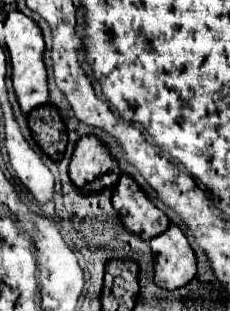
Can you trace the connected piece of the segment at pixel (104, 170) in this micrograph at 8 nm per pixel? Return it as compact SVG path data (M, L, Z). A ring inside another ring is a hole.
M86 135L76 143L70 161L70 179L80 191L94 193L110 189L116 185L118 177L118 161L110 155L110 149L96 135Z

